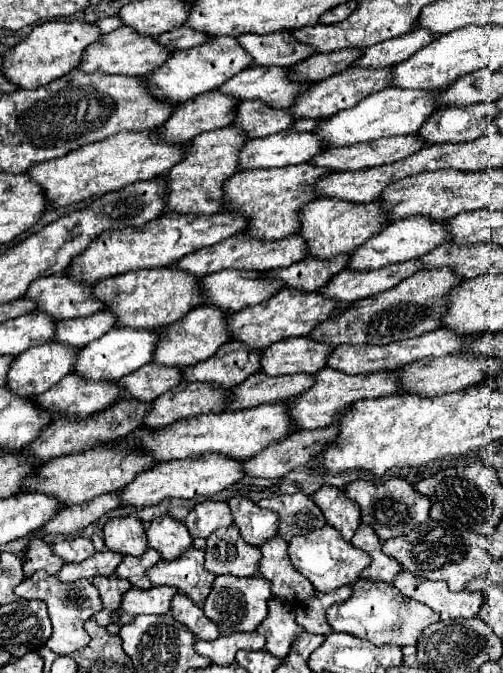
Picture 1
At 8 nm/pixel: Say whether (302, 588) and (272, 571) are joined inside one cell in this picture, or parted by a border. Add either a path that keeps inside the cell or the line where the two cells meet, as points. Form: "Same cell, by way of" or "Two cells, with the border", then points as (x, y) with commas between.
Same cell, by way of (285, 574)

